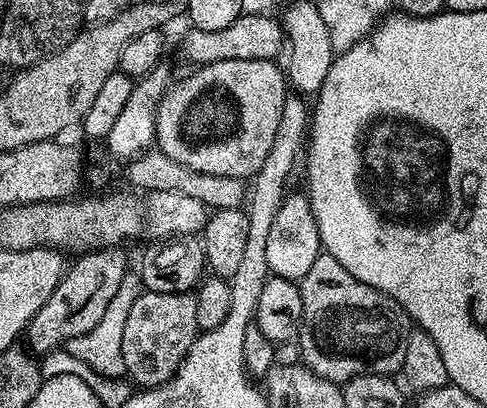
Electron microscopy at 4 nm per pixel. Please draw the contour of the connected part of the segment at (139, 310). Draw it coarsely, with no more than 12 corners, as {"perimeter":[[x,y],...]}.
{"perimeter":[[143,290],[124,321],[126,375],[163,387],[199,334],[191,292]]}

